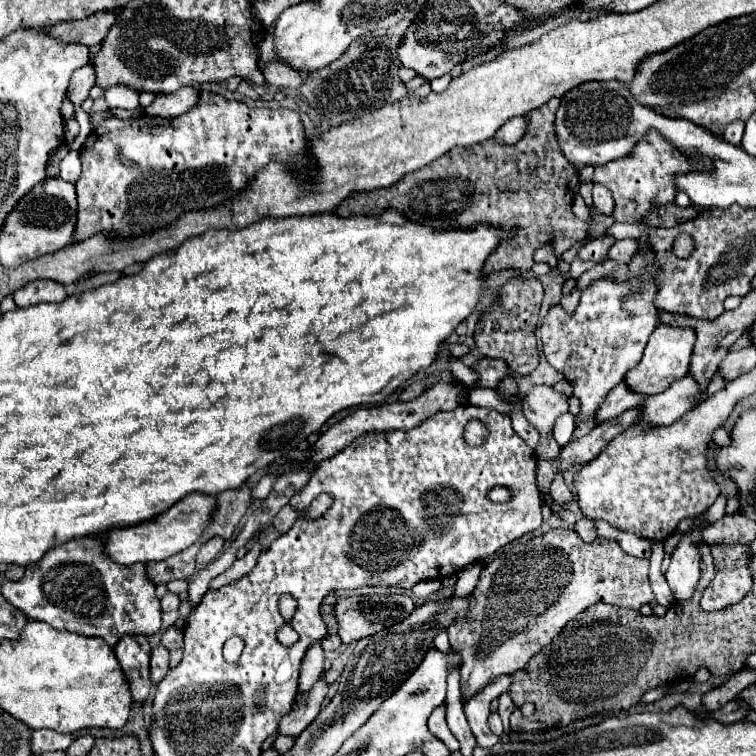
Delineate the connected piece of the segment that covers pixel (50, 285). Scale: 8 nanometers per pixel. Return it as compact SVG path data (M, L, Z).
M33 280L13 294L19 308L27 308L41 302L63 302L67 288L55 280Z

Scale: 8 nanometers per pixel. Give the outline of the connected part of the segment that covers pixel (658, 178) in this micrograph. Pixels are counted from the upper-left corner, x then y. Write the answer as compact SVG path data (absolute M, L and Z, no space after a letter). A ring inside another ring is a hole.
M649 132L631 156L597 166L593 174L593 184L603 184L611 190L615 200L611 216L615 218L615 222L643 222L647 214L675 204L677 192L675 188L671 188L671 180L673 174L687 172L687 168L707 168L707 164L703 164L703 160L699 160L699 164L695 164L695 160L683 160L683 156L673 150L669 142L659 136L659 132Z

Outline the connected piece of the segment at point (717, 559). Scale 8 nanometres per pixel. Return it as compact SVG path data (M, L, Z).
M711 544L715 578L701 596L701 610L713 612L739 602L753 586L749 544Z

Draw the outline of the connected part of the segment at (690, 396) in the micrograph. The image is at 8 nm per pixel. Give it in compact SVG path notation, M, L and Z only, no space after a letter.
M687 374L675 380L675 384L671 384L671 388L667 388L665 392L647 396L641 402L643 422L651 426L669 426L677 422L679 416L699 406L707 396L707 390L701 390L697 380L691 374Z

